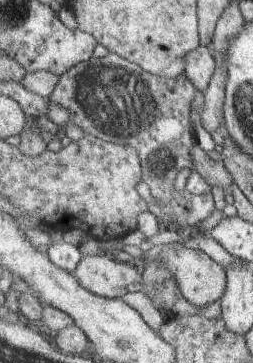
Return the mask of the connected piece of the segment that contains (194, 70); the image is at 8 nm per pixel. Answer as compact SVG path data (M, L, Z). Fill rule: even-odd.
M200 46L187 56L184 75L203 93L208 89L212 76L216 73L216 62L210 47Z

